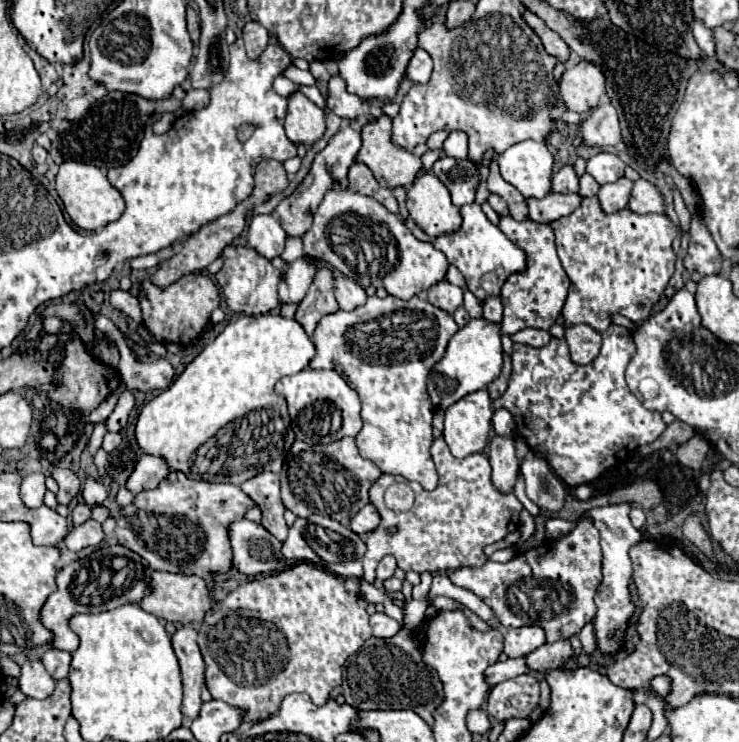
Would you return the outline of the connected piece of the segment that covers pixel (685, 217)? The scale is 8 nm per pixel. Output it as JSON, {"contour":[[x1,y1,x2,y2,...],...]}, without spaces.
{"contour":[[674,189,674,208,679,218,679,227,681,234,687,232,690,227,692,215,686,208,683,198,680,196,680,192]]}

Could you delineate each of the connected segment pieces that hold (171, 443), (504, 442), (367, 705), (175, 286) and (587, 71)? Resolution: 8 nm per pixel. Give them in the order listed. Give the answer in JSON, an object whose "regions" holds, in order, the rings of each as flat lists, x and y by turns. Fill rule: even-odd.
{"regions":[[[264,313,230,321,172,385,142,409,136,423,140,449,166,457,170,469,190,471,194,451,230,421,242,419,254,409,284,409,284,397,274,391,276,381,306,369,314,355,316,347,296,319]],[[494,435,490,439,490,465,492,465,492,483,502,493,512,491,518,477,518,457,512,437]],[[402,627,398,631,398,635,394,635,392,639,370,637,360,649,360,659,356,653,356,657,350,657,346,661,344,679,346,679,348,687,342,689,346,703,360,711,364,711,364,709,410,709,410,711,418,713,428,725,432,725,432,711,434,711,434,707,438,707,438,703,442,703,442,683,440,683,436,671,432,667,426,667,426,663,422,663,420,647,422,645,418,643,416,635,412,635,412,631,406,627]],[[198,273,184,275,166,289,158,289,150,281,144,281,144,291,146,299,140,299,144,325,148,331,154,331,154,339,160,343,178,343,178,345,190,343,206,327,212,309,220,305,220,293,212,277]],[[578,63,574,67,568,67,558,81,560,87,560,99,564,101,568,111,574,113,586,113,588,109,596,107,598,101,604,95,604,79,602,71,594,67,592,63]]]}

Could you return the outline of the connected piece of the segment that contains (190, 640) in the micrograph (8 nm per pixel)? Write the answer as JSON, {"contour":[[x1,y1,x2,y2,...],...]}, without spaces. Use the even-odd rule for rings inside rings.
{"contour":[[182,627,172,635,172,647,180,663,182,671,182,683,184,683,184,701,182,701,182,713,190,721,198,715,202,699,200,689,204,685,204,661,196,643,196,629,194,627]]}

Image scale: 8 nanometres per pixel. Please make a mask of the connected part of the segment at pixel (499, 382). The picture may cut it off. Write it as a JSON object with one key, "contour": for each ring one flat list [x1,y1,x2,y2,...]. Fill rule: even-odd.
{"contour":[[504,353,504,365,502,365,502,373,498,379,494,379,490,385,488,385,488,393,492,399,498,399,504,391,506,391,506,385,508,385,508,379,510,379,510,355]]}

